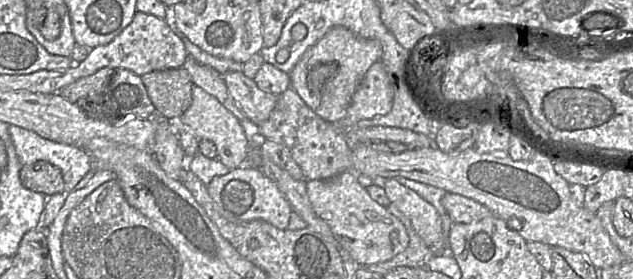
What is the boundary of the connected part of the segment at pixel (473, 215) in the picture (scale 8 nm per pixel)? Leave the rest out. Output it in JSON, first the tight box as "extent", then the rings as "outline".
{"extent":[442,192,493,223],"outline":[[[447,192],[442,198],[442,205],[453,223],[472,223],[493,215],[484,205],[459,194]]]}

